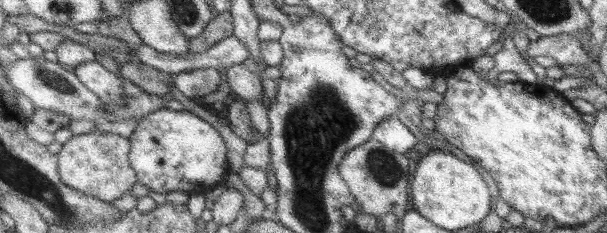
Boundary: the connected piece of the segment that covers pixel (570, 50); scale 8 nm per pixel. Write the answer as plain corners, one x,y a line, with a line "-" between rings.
558,34
541,37
535,42
530,42
527,50
527,62
535,56
549,56
557,62
557,66
583,65
591,62
584,51
580,40
575,35

